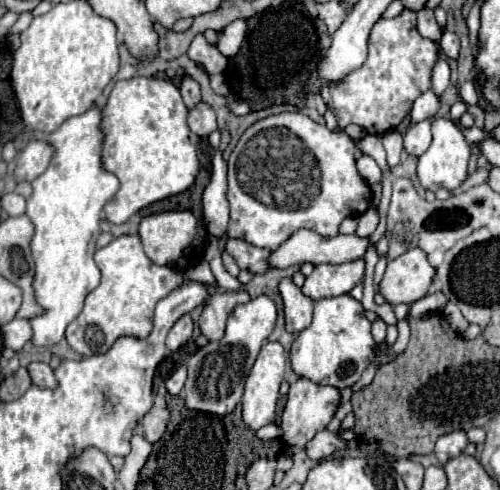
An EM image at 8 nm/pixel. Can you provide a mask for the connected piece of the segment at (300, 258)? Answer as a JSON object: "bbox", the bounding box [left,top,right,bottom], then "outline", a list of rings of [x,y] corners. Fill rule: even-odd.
{"bbox":[268,229,370,269],"outline":[[[300,229],[296,231],[288,241],[284,241],[268,259],[268,263],[272,267],[284,269],[290,265],[302,265],[302,263],[312,263],[312,265],[322,265],[322,263],[330,263],[330,265],[338,265],[338,263],[346,263],[346,261],[356,261],[360,257],[364,257],[366,249],[370,247],[370,239],[368,237],[358,237],[358,235],[334,235],[334,237],[322,237],[316,231],[308,231],[308,229]]]}

